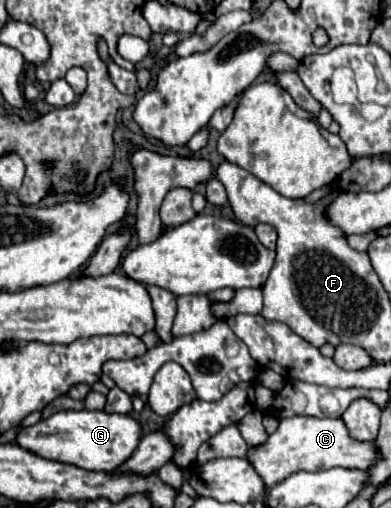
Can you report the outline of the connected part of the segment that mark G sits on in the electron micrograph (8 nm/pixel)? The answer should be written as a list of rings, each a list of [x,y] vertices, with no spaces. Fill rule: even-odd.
[[[64,410],[56,412],[46,420],[40,420],[32,426],[18,428],[16,444],[24,450],[30,450],[46,460],[56,460],[64,464],[78,466],[90,472],[112,472],[116,470],[138,446],[140,442],[140,424],[124,414],[106,414],[90,410]]]

